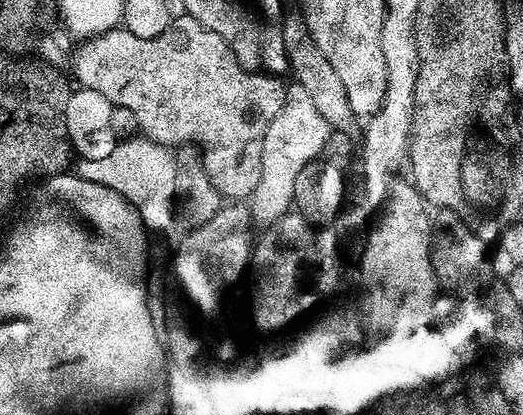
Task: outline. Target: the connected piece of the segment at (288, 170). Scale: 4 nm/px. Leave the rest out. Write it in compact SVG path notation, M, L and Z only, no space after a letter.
M300 85L285 88L285 104L279 109L279 117L271 121L263 137L263 161L259 181L252 195L247 200L249 213L254 224L262 223L262 228L269 228L273 223L290 214L295 193L295 177L303 165L314 162L324 152L331 128L323 121L319 109L311 102L311 93Z

